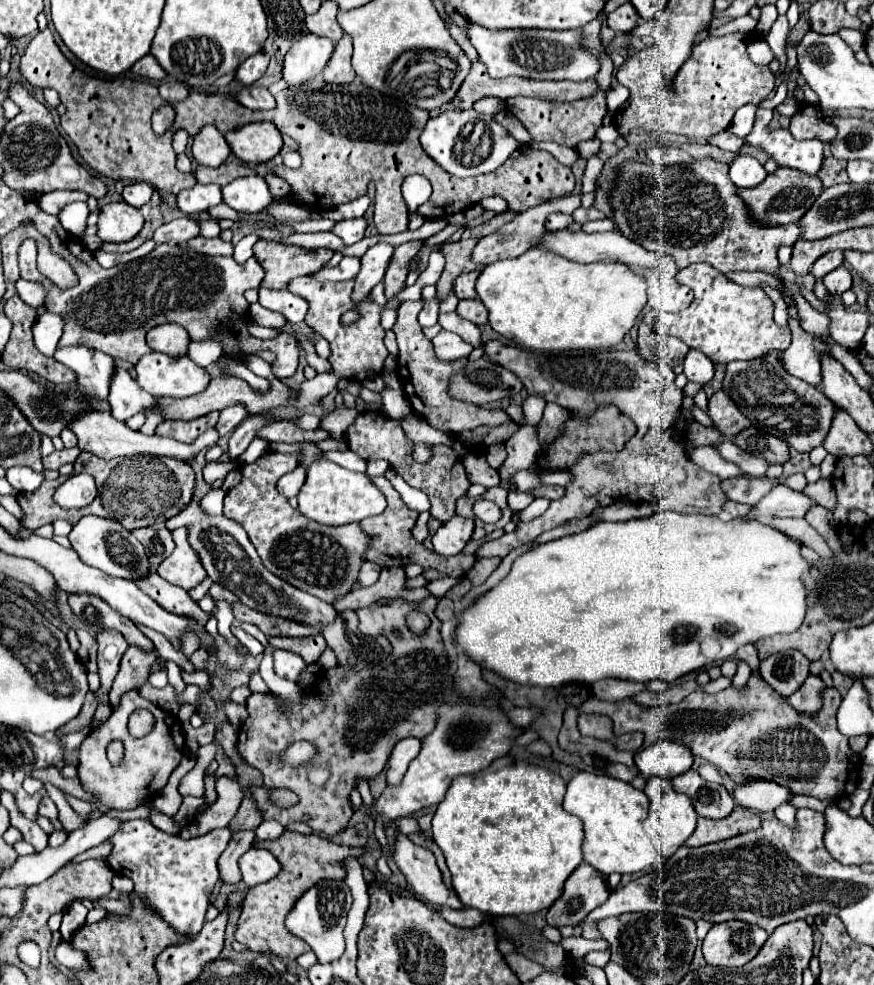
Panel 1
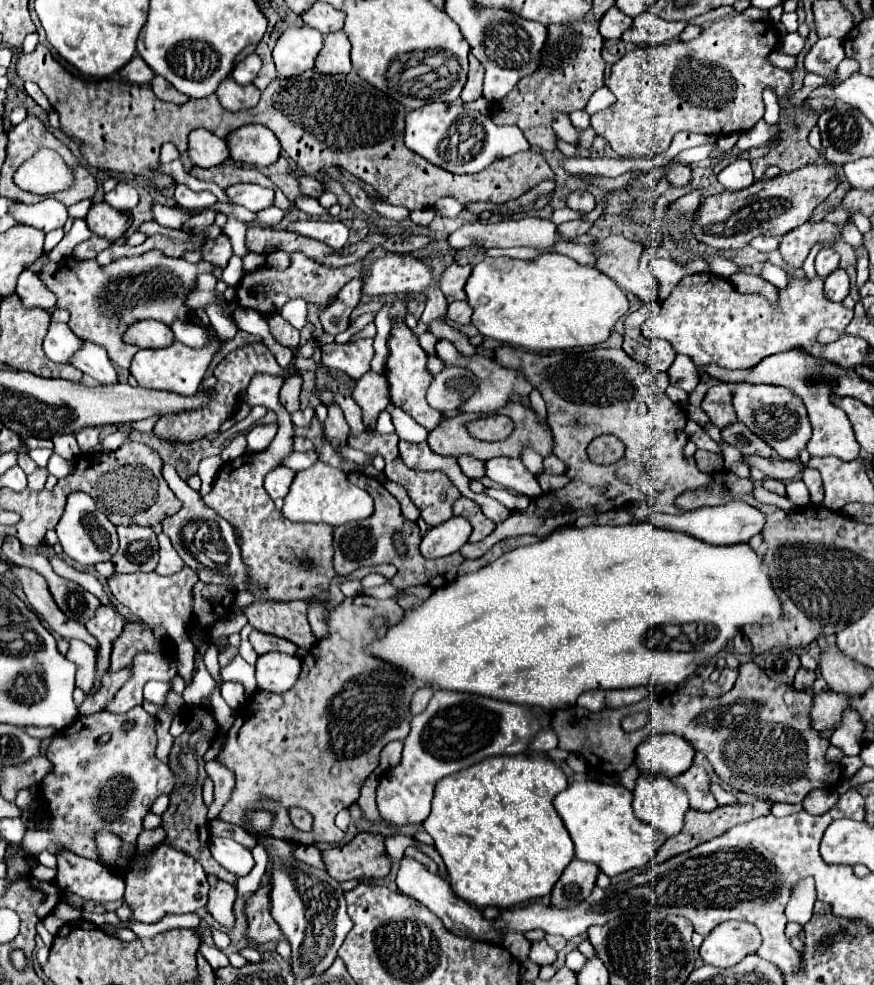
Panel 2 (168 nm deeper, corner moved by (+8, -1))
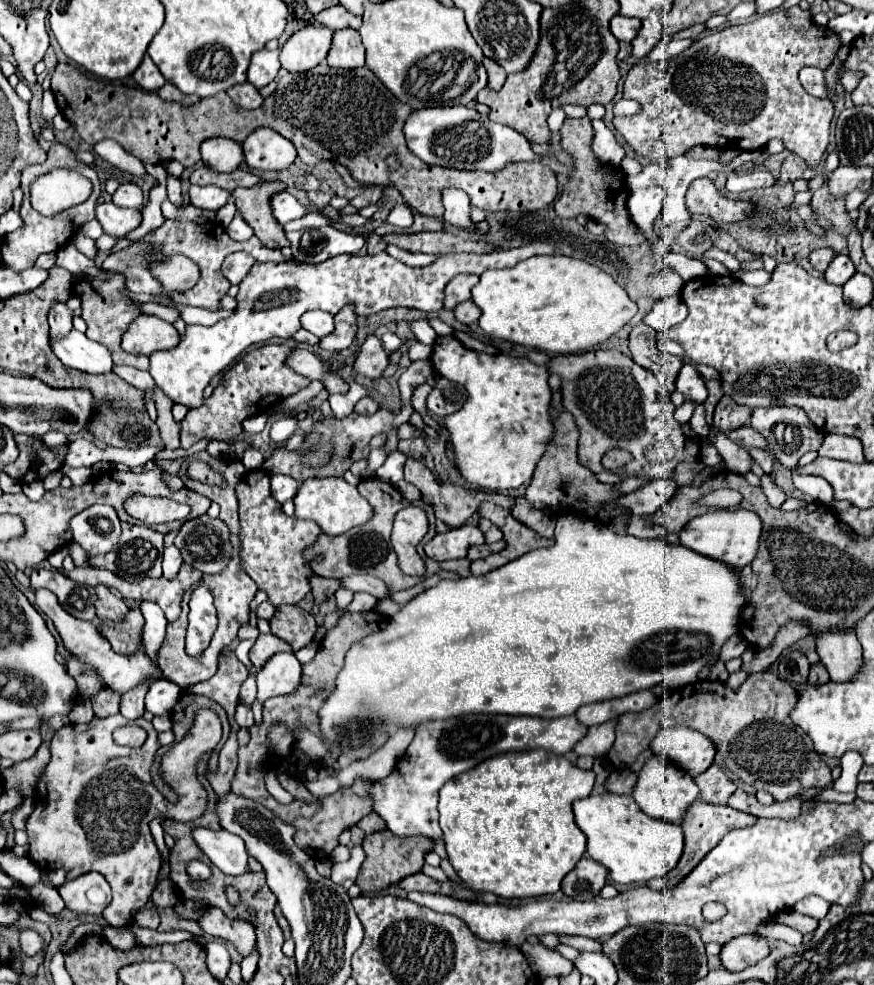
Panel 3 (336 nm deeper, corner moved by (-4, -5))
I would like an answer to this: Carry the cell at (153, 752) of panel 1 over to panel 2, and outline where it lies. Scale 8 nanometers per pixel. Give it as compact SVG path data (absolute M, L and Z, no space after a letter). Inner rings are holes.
M134 707L124 715L116 715L110 711L100 711L94 715L78 715L78 719L58 731L52 737L52 743L46 749L46 757L52 761L52 771L42 779L38 791L44 801L44 813L48 817L48 829L32 829L26 831L22 839L24 853L28 857L38 857L42 851L58 853L60 849L78 853L80 857L94 859L102 863L96 847L96 833L110 831L122 839L122 855L130 855L136 847L136 837L142 831L142 819L148 813L150 805L160 797L168 795L174 789L174 777L168 765L164 765L156 755L156 731L154 731L154 717L150 717L142 707ZM124 723L132 723L130 729L124 729ZM110 733L110 741L100 745L100 735Z

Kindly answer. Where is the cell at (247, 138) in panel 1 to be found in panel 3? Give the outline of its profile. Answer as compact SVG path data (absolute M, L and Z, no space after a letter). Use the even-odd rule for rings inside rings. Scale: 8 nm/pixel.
M268 127L250 133L242 143L242 149L248 167L258 171L280 171L290 167L296 159L296 147Z

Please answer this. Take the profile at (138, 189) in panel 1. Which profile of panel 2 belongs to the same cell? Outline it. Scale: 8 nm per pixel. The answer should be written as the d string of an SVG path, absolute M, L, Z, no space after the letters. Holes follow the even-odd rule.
M120 181L120 183L116 185L116 189L114 189L114 191L106 193L104 201L106 201L108 205L116 207L116 209L130 211L130 209L134 209L134 207L138 205L138 191L136 191L132 185L128 185L128 183Z

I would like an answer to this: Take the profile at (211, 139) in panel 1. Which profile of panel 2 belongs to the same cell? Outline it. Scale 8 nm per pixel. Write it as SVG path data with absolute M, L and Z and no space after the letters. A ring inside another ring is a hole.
M194 129L190 133L188 155L194 165L208 169L208 167L222 165L228 159L228 147L226 141L216 137L214 133L206 129Z

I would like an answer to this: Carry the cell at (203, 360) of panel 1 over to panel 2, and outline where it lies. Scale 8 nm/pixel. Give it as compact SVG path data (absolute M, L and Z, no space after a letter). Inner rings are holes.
M174 321L170 325L172 333L174 333L174 339L188 345L188 347L204 347L208 343L208 337L212 335L212 329L204 329L204 327L198 327L190 321Z

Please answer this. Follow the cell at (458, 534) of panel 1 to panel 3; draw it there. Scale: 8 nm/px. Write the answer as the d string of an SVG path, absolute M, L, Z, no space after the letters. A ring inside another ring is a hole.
M462 525L458 529L450 529L446 533L436 535L430 543L426 543L424 551L434 561L448 561L466 557L472 545L482 545L484 535L476 525Z

